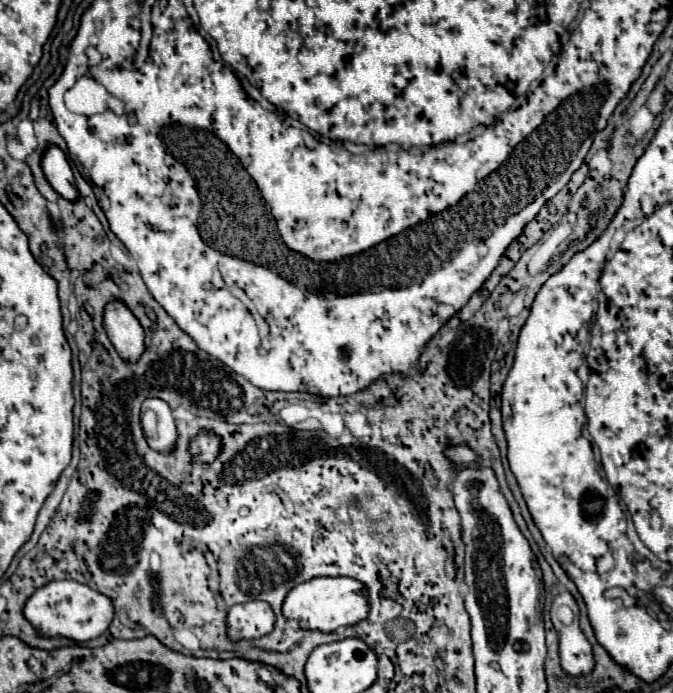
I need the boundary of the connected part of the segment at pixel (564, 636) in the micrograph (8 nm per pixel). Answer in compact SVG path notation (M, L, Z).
M576 618L572 622L574 622L574 628L570 624L572 632L558 634L560 636L560 664L564 672L568 674L590 674L594 670L594 656L592 656L590 642L580 632Z

